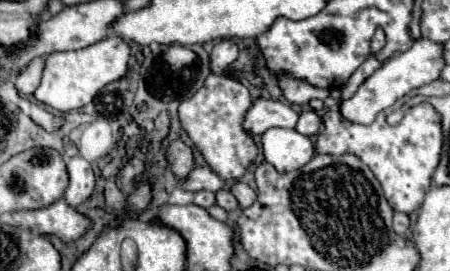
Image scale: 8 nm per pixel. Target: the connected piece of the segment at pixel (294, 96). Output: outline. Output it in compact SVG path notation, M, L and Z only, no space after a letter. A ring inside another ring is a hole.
M285 76L279 78L279 84L281 84L281 90L283 90L283 96L291 104L307 104L313 98L325 100L329 96L329 90L321 90L321 88L309 86L307 82L301 82L301 80L289 80Z

